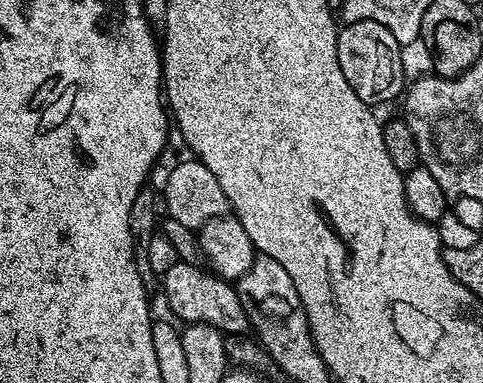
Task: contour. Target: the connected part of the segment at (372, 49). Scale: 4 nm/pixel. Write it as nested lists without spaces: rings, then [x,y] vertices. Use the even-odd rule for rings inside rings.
[[[363,20],[353,24],[345,23],[337,31],[336,45],[338,46],[338,66],[342,66],[342,74],[346,74],[346,82],[365,100],[369,106],[384,104],[405,91],[406,81],[402,70],[400,57],[401,44],[396,41],[394,34],[386,26],[373,20]]]

